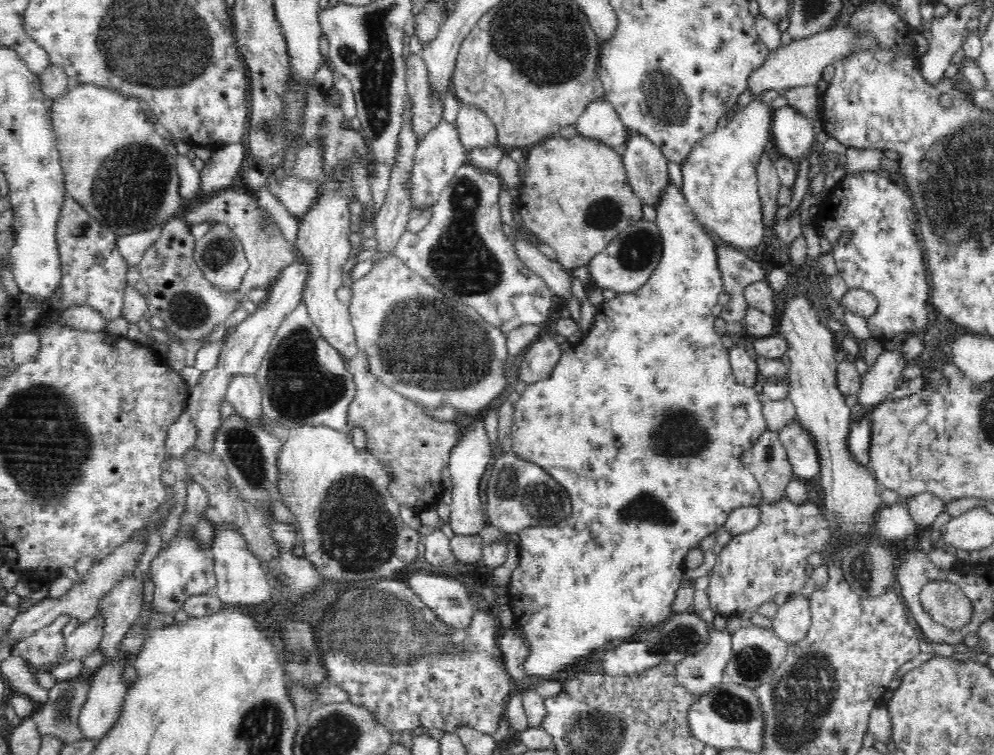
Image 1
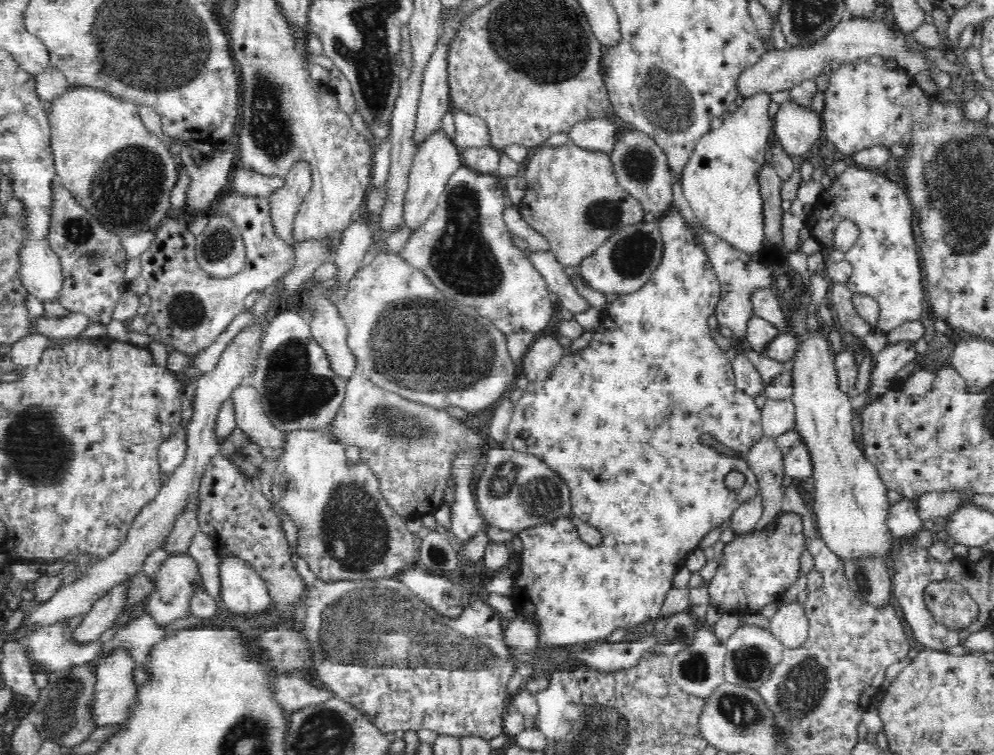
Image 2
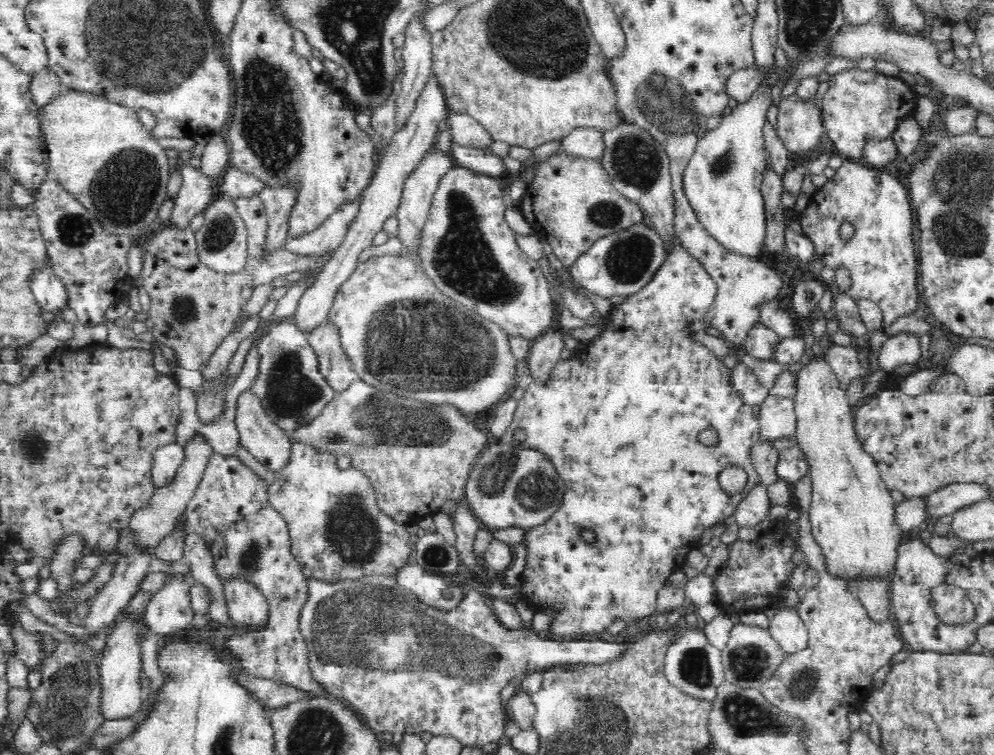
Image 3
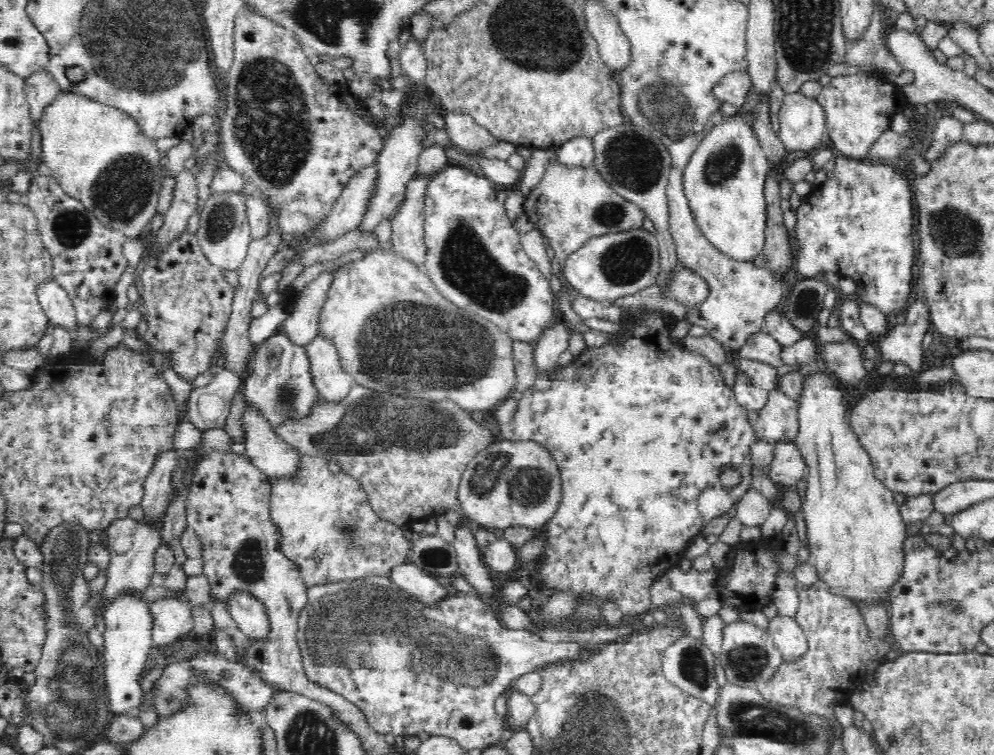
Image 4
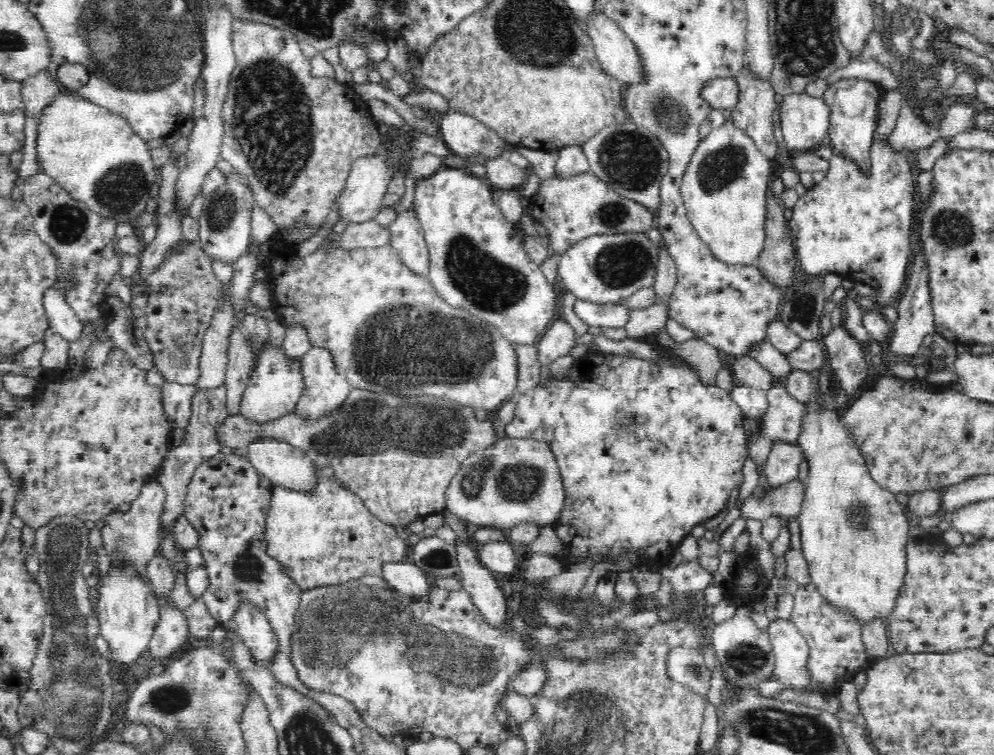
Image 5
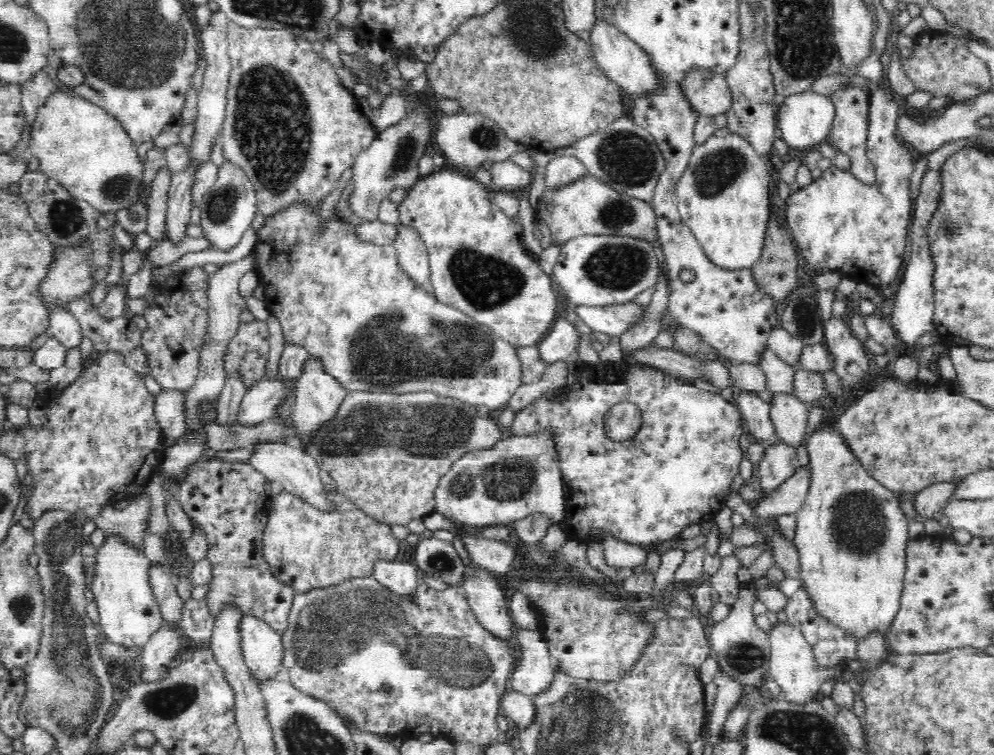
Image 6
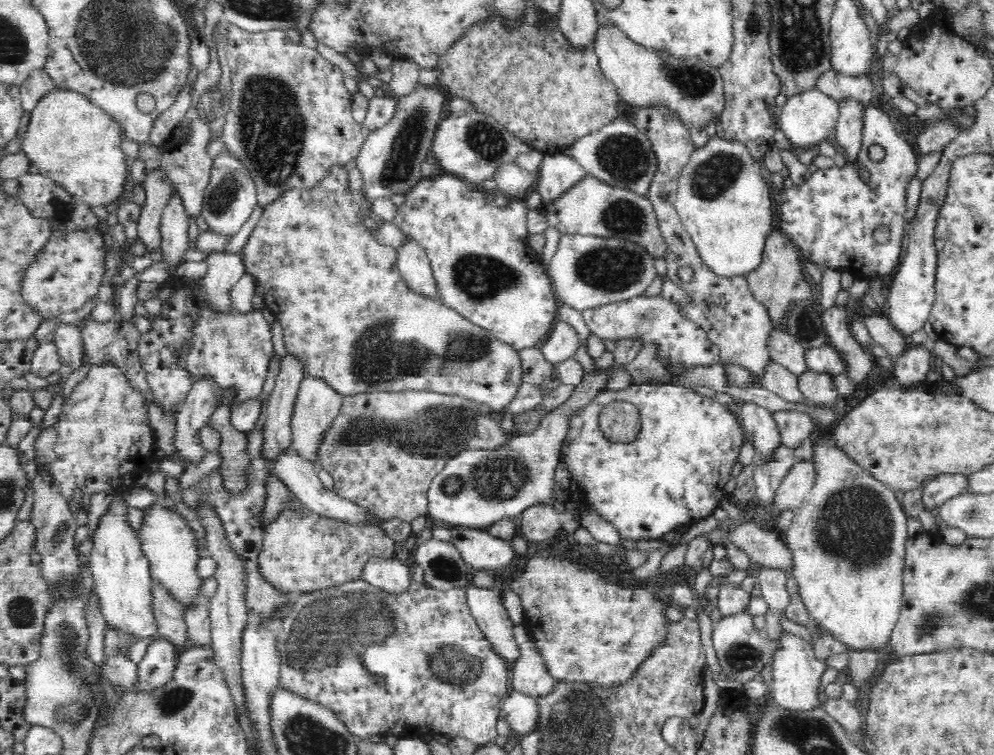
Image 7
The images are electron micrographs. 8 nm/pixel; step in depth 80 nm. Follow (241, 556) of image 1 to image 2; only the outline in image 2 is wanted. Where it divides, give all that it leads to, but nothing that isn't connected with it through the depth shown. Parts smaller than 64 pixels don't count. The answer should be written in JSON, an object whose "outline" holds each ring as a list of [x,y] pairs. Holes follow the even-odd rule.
{"outline":[[[220,556],[221,598],[226,610],[236,618],[252,618],[271,607],[266,585],[258,579],[250,565],[231,556]]]}

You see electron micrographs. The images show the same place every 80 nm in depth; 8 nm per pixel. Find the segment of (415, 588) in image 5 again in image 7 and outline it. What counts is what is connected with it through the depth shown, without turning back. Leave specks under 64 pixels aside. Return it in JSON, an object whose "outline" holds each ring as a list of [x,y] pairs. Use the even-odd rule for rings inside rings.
{"outline":[[[370,557],[364,564],[360,579],[364,583],[384,593],[402,594],[406,591],[412,578],[410,568],[400,563],[400,560],[380,557]]]}

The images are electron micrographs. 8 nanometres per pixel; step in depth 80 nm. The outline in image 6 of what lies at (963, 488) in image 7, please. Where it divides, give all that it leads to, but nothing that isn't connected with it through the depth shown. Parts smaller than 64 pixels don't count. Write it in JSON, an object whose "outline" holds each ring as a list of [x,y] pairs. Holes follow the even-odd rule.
{"outline":[[[938,481],[916,493],[914,506],[920,519],[930,518],[935,512],[942,510],[948,500],[954,497],[958,484],[958,481]]]}

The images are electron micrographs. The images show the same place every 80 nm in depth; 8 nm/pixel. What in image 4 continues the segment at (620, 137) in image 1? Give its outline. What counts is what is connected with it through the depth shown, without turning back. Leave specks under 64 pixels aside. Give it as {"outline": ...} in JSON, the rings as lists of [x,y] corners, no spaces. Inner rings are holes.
{"outline":[[[578,136],[556,148],[556,162],[566,169],[590,169],[594,164],[594,147],[590,138]]]}

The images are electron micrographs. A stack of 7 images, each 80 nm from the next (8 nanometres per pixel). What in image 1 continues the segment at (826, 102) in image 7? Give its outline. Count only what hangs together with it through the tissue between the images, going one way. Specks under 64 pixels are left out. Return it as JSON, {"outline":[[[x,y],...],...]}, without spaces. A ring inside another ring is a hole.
{"outline":[[[790,104],[772,111],[773,151],[793,159],[802,158],[813,150],[816,128],[812,117],[795,110]]]}

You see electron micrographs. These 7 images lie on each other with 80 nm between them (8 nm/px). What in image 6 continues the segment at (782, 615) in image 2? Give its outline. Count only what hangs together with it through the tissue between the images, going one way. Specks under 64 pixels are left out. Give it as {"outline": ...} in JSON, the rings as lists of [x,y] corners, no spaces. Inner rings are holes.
{"outline":[[[776,623],[770,632],[771,659],[768,675],[780,688],[780,700],[792,705],[812,703],[815,694],[820,692],[820,685],[827,679],[834,679],[840,673],[836,667],[819,666],[811,645],[806,641],[802,632],[789,623]]]}

